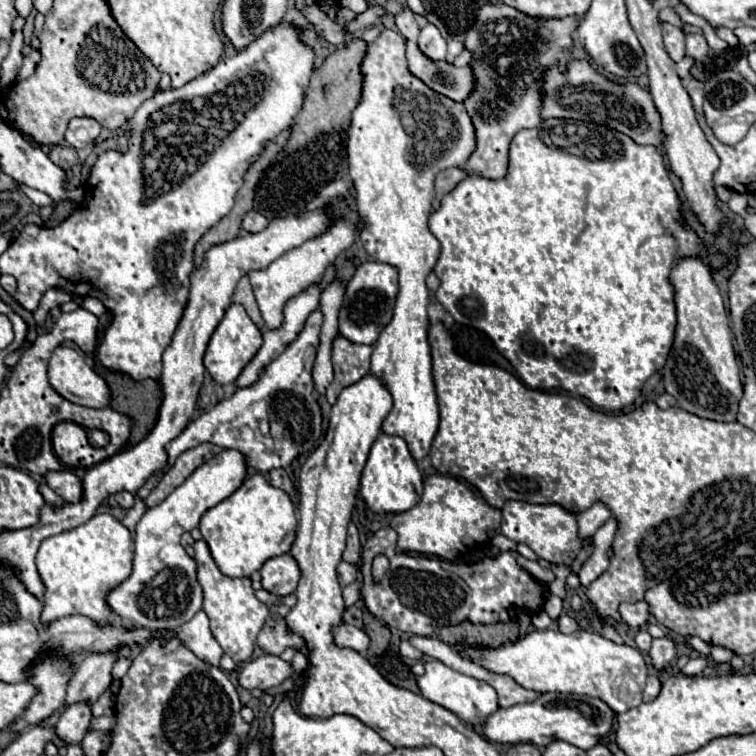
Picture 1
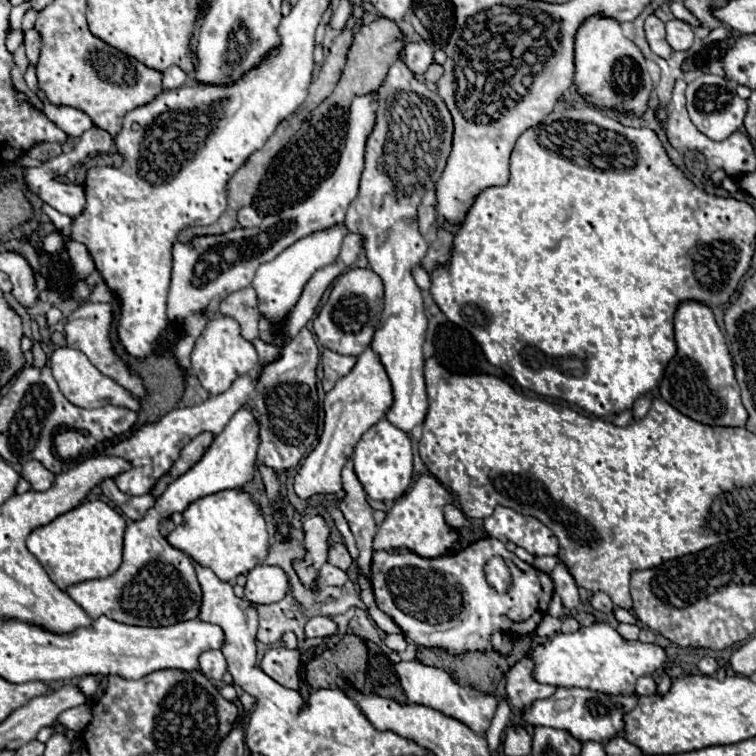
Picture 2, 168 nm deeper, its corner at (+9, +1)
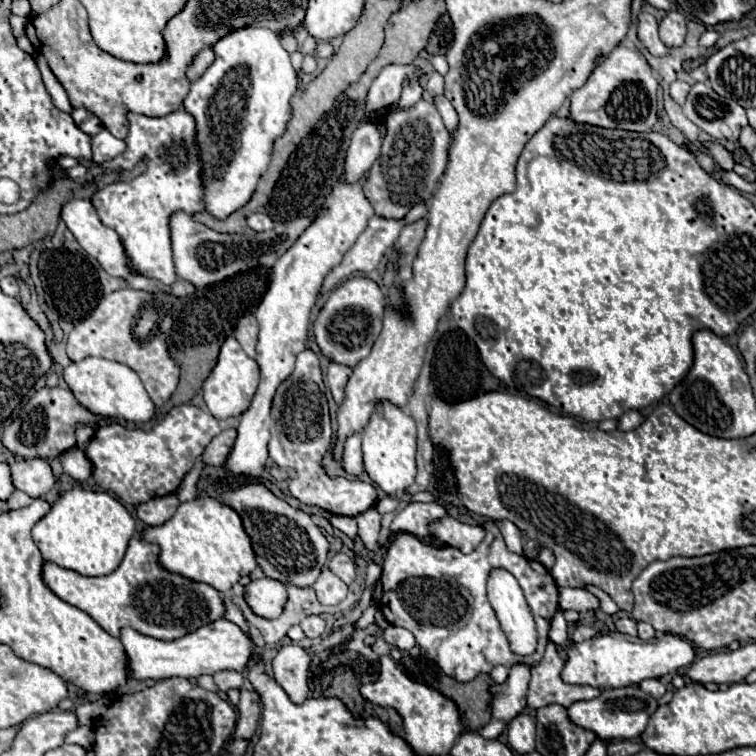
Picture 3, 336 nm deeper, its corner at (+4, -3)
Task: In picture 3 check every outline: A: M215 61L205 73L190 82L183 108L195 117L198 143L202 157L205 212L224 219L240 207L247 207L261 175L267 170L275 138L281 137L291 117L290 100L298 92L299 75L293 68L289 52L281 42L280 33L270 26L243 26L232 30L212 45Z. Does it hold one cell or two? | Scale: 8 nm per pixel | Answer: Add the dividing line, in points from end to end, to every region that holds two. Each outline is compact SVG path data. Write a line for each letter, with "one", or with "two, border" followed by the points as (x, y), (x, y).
A: one

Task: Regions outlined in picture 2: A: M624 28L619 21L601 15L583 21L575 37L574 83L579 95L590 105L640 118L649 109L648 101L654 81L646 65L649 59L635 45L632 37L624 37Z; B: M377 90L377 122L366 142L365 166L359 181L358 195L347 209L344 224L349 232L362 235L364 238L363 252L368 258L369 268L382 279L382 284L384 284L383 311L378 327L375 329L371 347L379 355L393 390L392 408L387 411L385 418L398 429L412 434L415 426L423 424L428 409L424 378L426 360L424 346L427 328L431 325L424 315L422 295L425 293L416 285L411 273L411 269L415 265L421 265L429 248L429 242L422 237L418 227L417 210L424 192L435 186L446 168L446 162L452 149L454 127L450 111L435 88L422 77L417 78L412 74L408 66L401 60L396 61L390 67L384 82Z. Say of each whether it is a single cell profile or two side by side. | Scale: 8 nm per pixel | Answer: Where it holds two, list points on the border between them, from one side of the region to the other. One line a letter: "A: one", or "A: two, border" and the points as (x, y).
A: one
B: one

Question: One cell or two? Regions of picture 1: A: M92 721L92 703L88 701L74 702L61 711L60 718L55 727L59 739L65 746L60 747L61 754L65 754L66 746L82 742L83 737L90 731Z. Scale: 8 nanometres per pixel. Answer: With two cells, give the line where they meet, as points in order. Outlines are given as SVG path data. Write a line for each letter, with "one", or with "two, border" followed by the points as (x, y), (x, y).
A: one

